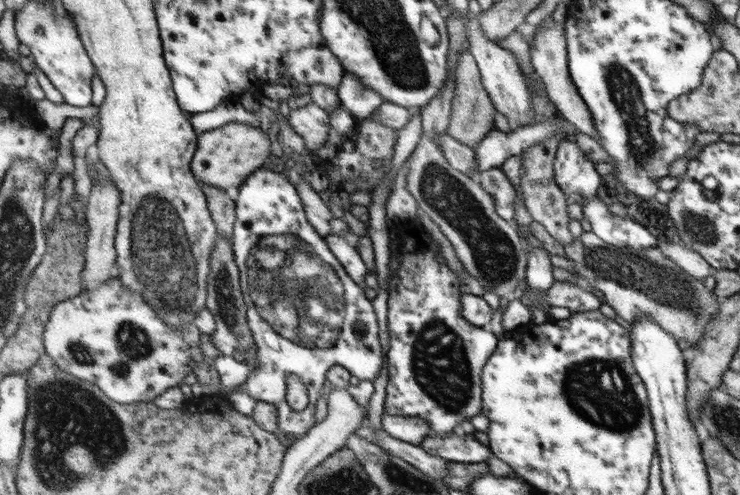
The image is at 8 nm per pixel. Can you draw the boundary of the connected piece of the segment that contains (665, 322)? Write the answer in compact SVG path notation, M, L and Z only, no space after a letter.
M584 231L572 243L564 245L564 256L554 254L550 256L550 260L556 268L574 270L587 288L596 288L596 290L603 292L603 302L611 306L615 313L624 320L634 323L640 315L650 315L677 342L680 339L685 339L692 346L701 340L704 331L706 331L706 323L716 315L718 305L720 305L721 298L716 296L714 290L705 286L704 280L696 280L694 276L684 272L678 264L674 264L674 261L670 260L668 256L664 256L658 246L652 246L646 250L631 251L608 244L594 233Z

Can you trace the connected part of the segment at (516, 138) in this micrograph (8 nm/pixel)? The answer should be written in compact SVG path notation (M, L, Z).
M564 120L562 123L541 123L514 128L510 134L504 134L500 130L492 130L475 147L476 169L478 172L490 170L496 166L502 166L509 156L522 154L526 147L540 143L546 138L551 138L555 130L563 130L572 136L576 128Z

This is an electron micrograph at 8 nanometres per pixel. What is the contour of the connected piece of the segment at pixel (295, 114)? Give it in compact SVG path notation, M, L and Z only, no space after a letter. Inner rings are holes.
M316 104L290 111L288 123L303 139L305 146L318 150L329 139L329 112Z

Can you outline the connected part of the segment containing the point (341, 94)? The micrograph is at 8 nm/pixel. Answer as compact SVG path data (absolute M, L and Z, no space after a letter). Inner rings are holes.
M348 71L345 72L336 90L339 102L362 119L372 115L376 108L386 102L381 94L371 90L356 75Z

